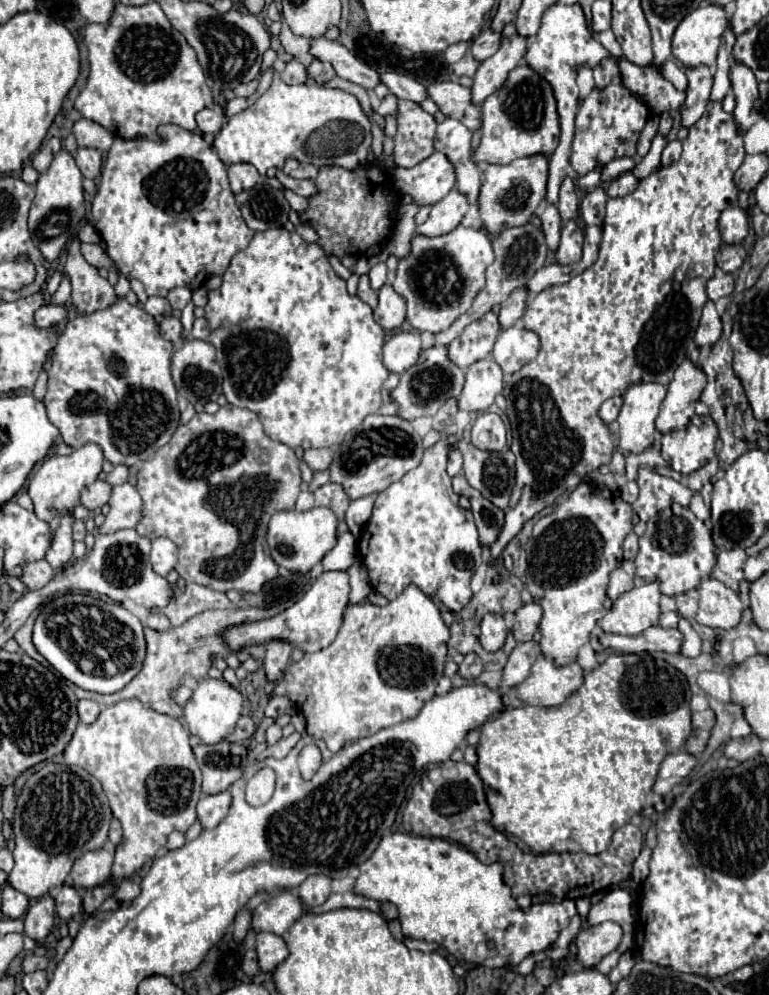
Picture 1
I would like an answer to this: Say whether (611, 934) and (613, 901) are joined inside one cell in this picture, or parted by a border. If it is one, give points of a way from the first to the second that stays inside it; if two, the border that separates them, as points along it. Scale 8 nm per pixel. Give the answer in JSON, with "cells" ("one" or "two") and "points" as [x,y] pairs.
{"cells":"two","points":[[585,926],[599,925],[599,923],[604,923],[605,921],[612,921],[621,926],[623,936],[619,946],[602,960]]}

